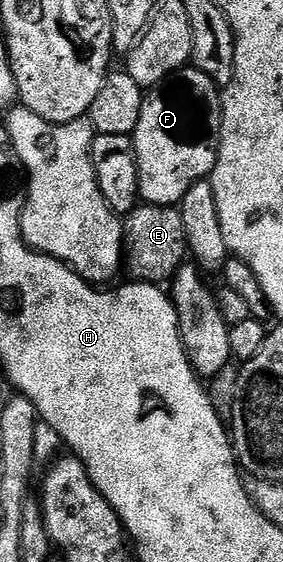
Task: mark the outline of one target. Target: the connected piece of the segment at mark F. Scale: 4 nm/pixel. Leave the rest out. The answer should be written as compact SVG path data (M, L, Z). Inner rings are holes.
M181 70L145 91L142 114L138 114L138 126L131 135L132 144L136 147L138 186L143 203L167 208L179 205L180 199L186 194L186 190L190 190L190 186L211 177L216 165L216 154L220 151L220 118L217 109L208 105L208 88L210 89L210 81L206 74L195 70Z

